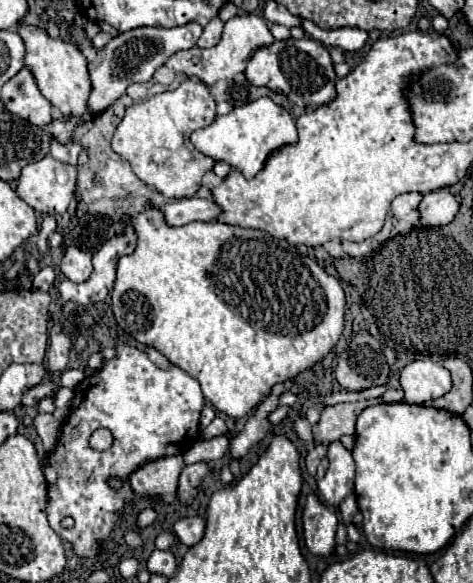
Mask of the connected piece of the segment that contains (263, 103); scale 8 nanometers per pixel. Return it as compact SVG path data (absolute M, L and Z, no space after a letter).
M260 97L248 105L234 107L226 115L216 115L216 119L208 127L196 129L190 135L190 141L204 157L210 157L214 163L228 163L246 179L252 179L264 167L266 157L274 149L298 141L298 133L292 115L284 107L276 105L270 97Z

